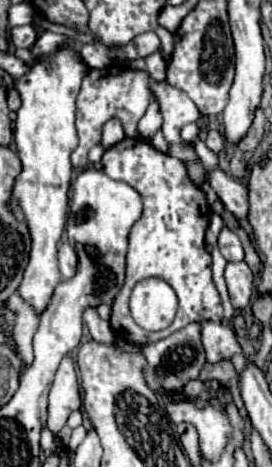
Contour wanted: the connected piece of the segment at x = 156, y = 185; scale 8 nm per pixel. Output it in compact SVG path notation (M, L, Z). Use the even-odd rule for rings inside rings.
M124 138L112 148L108 148L102 156L102 170L114 178L124 180L130 184L144 202L142 216L136 220L136 224L130 230L130 244L128 244L128 256L126 256L126 282L122 286L122 292L112 304L112 330L118 338L146 346L150 342L162 340L170 336L172 332L184 328L190 322L200 320L222 320L222 302L220 294L212 282L212 258L206 252L204 246L204 234L210 222L210 210L206 194L190 180L186 166L170 156L162 154L156 148L152 148L148 142L142 142L138 138ZM158 276L164 278L178 294L178 314L174 322L160 332L148 332L140 328L128 310L128 298L138 280Z

